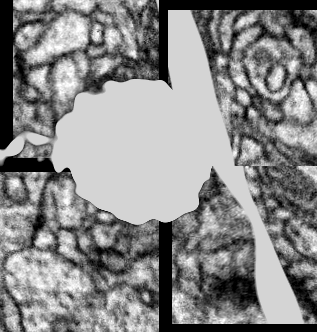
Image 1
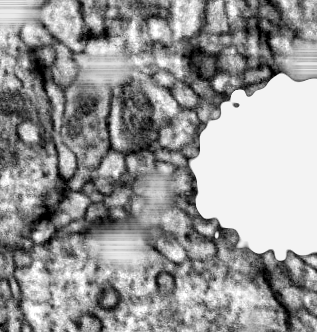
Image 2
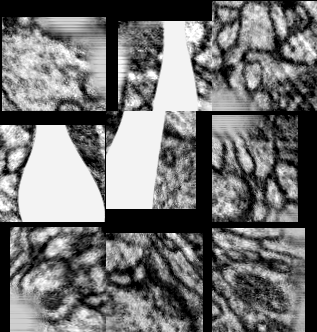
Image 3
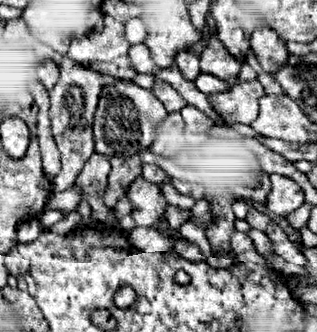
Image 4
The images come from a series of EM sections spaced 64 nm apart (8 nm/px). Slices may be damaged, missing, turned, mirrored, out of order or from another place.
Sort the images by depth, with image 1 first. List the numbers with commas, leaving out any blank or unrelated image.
1, 3, 4, 2

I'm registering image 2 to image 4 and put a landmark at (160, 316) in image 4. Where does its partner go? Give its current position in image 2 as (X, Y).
(143, 316)

